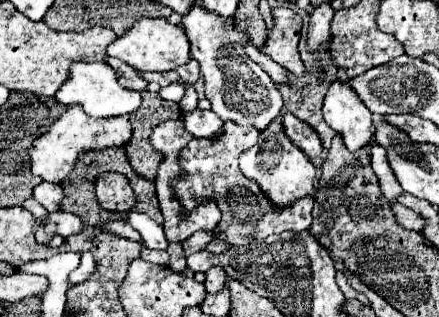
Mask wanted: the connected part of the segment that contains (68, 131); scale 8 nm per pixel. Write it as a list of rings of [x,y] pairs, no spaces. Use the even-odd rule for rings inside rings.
[[[78,105],[68,107],[68,111],[62,113],[52,123],[52,127],[32,143],[32,147],[30,147],[30,167],[32,167],[32,173],[42,177],[44,181],[60,183],[72,171],[72,167],[76,163],[76,157],[80,153],[116,149],[116,147],[126,145],[130,141],[130,137],[132,137],[132,127],[130,127],[128,117],[92,119]]]

